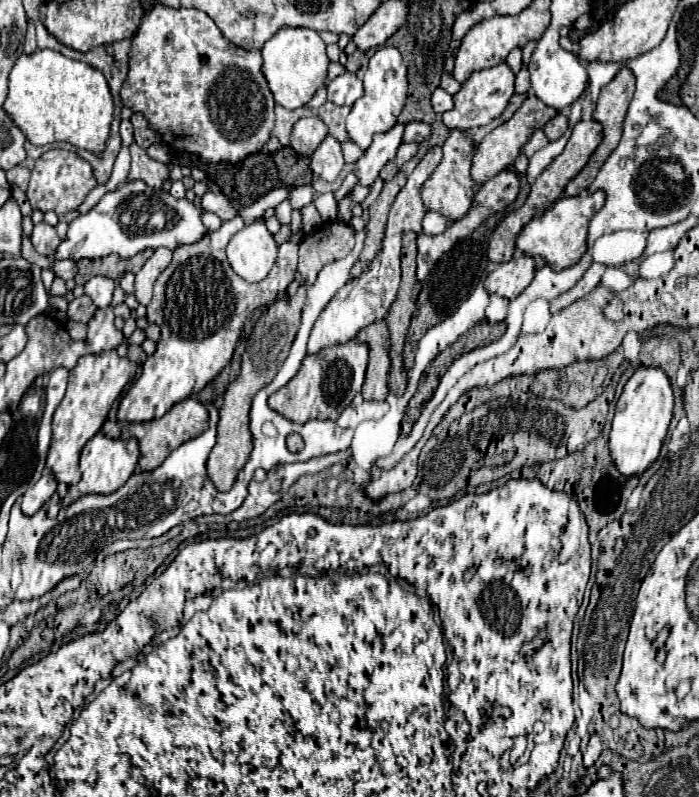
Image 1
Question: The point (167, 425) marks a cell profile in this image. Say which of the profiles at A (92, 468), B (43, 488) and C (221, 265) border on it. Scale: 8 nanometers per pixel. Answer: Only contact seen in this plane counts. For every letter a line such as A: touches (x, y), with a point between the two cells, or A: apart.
A: touches (138, 446)
B: apart
C: touches (156, 418)

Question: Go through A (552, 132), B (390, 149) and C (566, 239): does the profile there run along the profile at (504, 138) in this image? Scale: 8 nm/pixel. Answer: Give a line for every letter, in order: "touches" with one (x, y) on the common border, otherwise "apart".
A: touches (549, 120)
B: apart
C: apart

